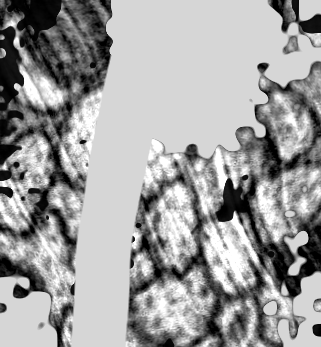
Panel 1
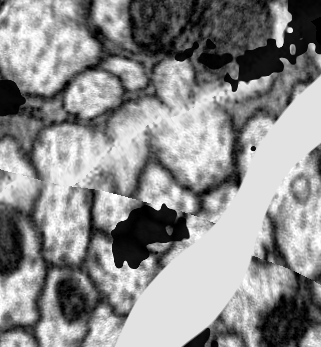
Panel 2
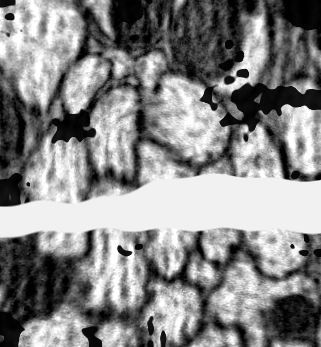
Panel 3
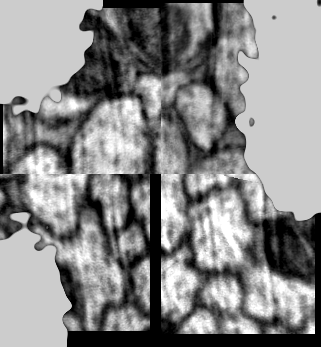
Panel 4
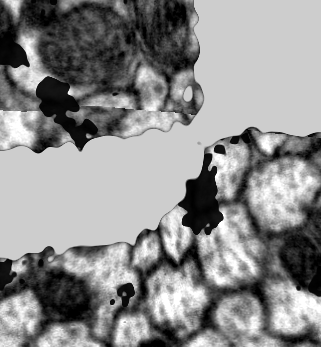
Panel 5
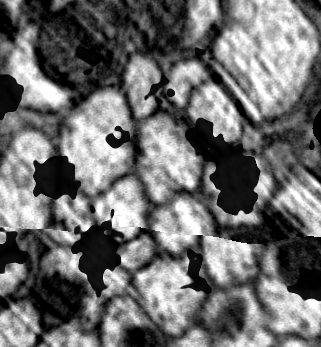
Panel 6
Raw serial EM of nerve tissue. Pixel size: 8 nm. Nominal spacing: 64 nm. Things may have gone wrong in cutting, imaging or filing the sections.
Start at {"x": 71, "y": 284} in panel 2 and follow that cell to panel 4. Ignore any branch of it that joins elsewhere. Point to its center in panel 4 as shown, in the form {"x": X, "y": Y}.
{"x": 225, "y": 293}

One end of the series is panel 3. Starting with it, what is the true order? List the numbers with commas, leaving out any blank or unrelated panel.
3, 4, 5, 1, 6, 2

